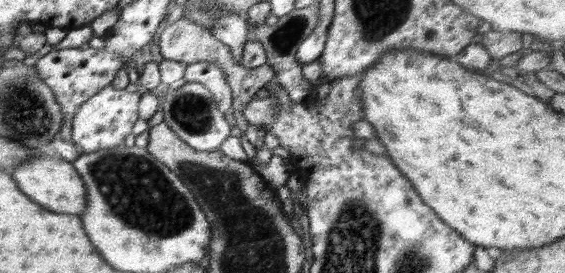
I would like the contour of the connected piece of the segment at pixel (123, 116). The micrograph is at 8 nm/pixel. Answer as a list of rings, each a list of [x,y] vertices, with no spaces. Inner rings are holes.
[[[112,85],[101,88],[88,101],[81,104],[73,117],[71,142],[74,142],[83,153],[95,152],[106,148],[117,147],[131,134],[135,121],[139,119],[138,108],[142,93],[127,92]]]

